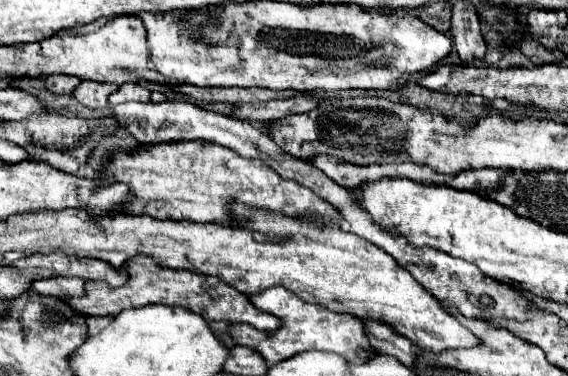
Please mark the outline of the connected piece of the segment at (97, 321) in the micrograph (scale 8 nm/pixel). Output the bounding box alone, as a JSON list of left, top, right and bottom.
[86,316,110,336]

